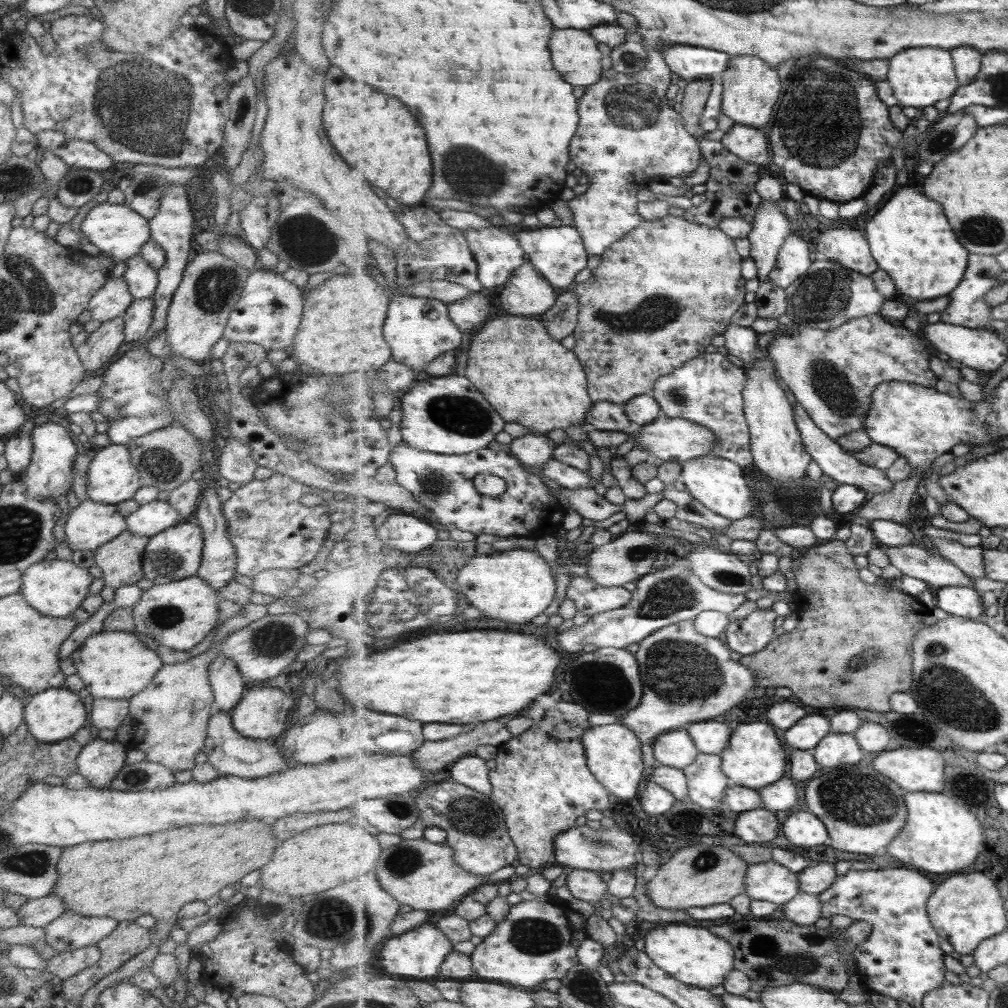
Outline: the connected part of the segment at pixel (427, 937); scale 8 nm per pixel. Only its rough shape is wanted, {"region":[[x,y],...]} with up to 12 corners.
{"region":[[435,924],[390,938],[388,976],[434,981],[453,942]]}

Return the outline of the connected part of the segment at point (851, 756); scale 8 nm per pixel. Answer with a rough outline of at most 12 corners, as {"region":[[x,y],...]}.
{"region":[[830,733],[814,752],[823,766],[859,764],[854,734]]}

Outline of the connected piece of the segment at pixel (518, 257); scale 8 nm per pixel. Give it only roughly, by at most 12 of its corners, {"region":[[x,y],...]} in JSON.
{"region":[[502,227],[467,230],[485,290],[528,262]]}

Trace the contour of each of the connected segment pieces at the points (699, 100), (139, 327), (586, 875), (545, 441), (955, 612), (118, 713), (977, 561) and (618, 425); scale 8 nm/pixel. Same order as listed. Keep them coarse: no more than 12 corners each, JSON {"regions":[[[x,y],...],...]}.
{"regions":[[[711,79],[687,83],[681,114],[693,136],[707,136],[701,121]],[[151,297],[125,309],[123,344],[143,339],[152,321]],[[567,868],[566,887],[586,902],[603,900],[608,881],[599,872]],[[533,432],[510,450],[523,465],[543,468],[558,444]],[[946,586],[933,592],[938,607],[977,621],[984,615],[982,593]],[[94,699],[89,720],[115,730],[128,715],[128,700]],[[933,537],[932,548],[969,577],[986,577],[984,548]],[[599,401],[586,424],[597,430],[635,434],[622,404]]]}

